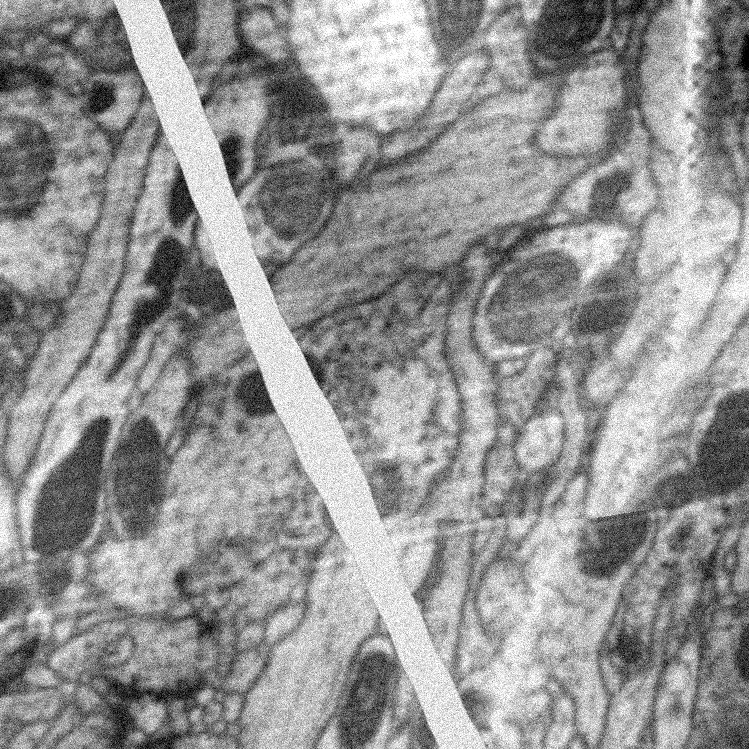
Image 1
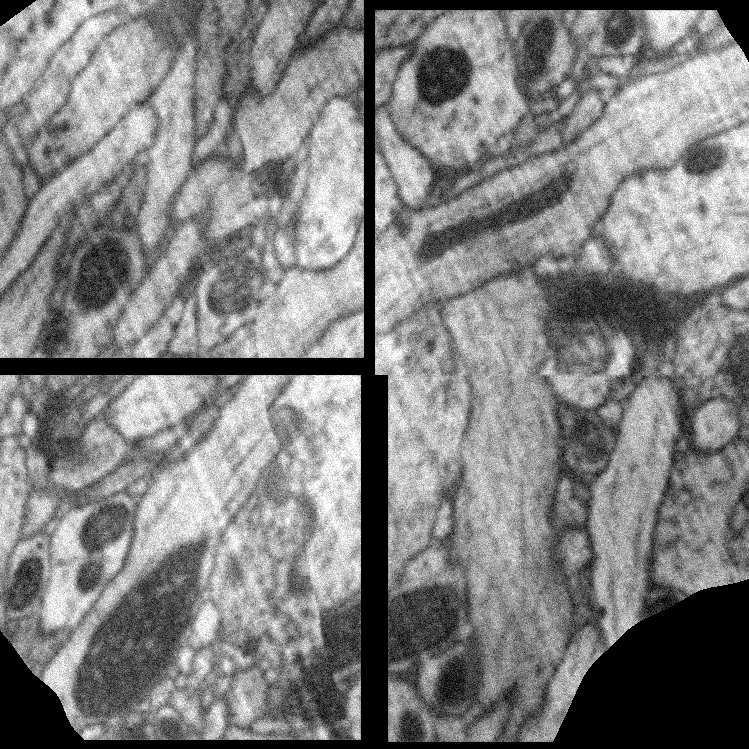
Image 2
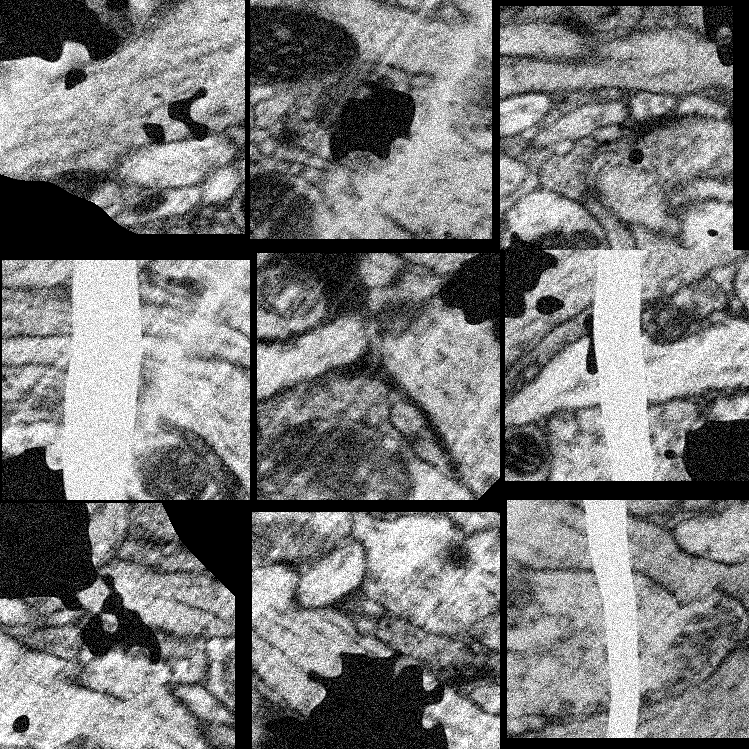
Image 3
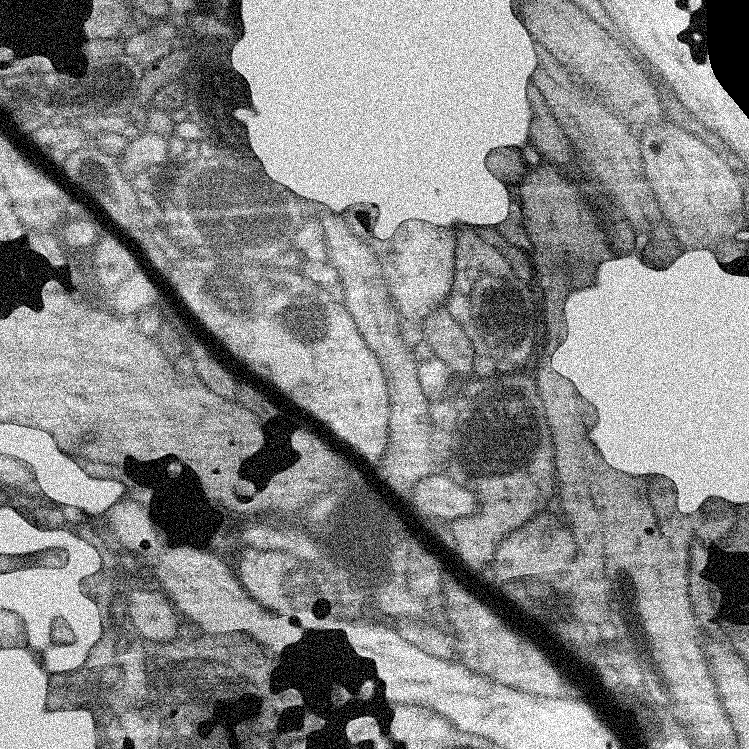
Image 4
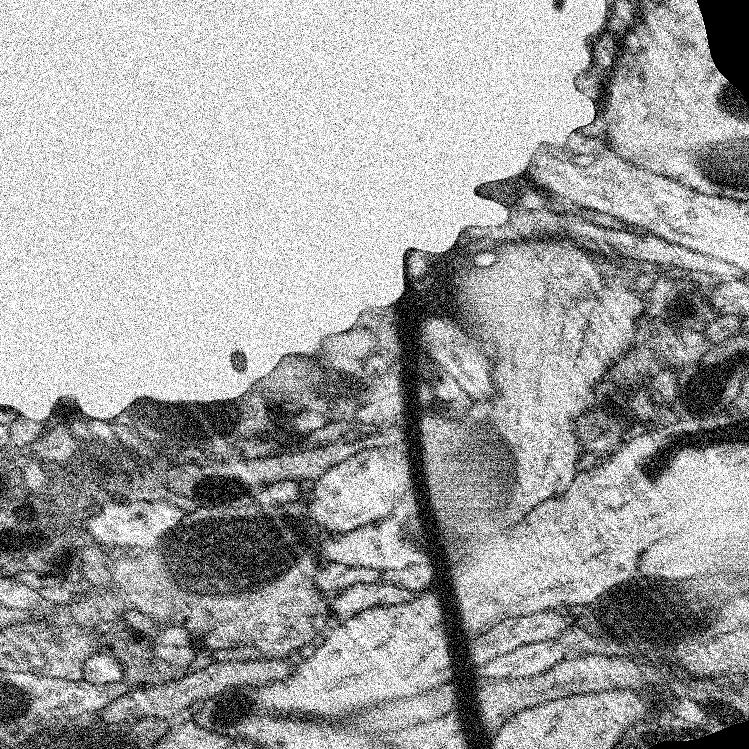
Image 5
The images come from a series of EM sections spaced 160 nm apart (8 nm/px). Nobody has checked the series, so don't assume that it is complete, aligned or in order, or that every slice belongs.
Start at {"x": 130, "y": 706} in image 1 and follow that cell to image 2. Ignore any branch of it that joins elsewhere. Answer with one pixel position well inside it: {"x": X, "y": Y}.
{"x": 216, "y": 724}

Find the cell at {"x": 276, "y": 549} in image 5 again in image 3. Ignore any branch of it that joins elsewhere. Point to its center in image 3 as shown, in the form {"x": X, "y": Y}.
{"x": 634, "y": 173}

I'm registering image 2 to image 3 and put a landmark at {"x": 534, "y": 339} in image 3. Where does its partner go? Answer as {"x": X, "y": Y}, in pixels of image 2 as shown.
{"x": 565, "y": 548}

